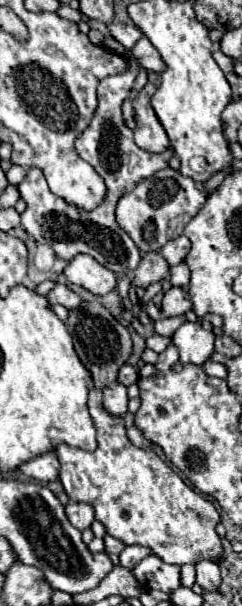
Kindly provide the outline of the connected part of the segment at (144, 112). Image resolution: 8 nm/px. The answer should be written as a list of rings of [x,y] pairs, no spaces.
[[[148,81],[146,87],[140,91],[140,97],[136,97],[132,101],[134,113],[136,113],[134,115],[134,121],[136,121],[134,141],[138,147],[142,147],[150,153],[162,153],[170,147],[170,141],[150,105],[150,97],[154,95],[154,91],[156,91],[156,85]]]

